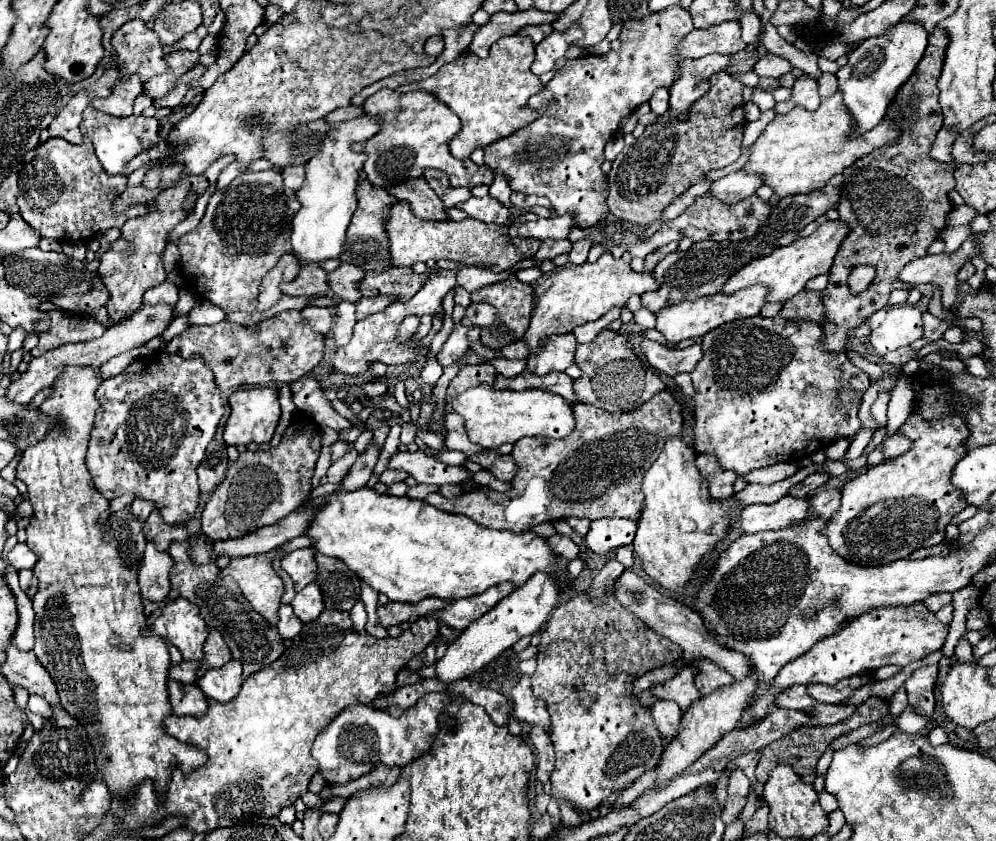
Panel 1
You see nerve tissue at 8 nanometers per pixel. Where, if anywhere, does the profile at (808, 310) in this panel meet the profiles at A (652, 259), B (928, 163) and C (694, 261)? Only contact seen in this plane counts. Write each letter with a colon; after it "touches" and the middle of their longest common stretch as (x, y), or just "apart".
A: apart
B: touches (823, 306)
C: apart

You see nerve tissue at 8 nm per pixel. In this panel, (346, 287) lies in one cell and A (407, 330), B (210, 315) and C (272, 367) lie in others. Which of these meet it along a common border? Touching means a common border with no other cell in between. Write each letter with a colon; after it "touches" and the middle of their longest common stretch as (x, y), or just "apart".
A: apart
B: apart
C: apart

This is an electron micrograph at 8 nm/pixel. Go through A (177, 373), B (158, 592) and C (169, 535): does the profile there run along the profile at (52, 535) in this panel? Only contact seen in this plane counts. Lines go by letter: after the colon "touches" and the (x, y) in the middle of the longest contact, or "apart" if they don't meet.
A: touches (87, 447)
B: touches (139, 569)
C: touches (143, 533)

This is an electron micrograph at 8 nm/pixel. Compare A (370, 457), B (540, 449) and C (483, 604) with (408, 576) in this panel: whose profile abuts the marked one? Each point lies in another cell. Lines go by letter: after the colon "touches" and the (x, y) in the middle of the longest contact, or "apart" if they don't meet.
A: touches (353, 489)
B: touches (472, 519)
C: touches (487, 589)

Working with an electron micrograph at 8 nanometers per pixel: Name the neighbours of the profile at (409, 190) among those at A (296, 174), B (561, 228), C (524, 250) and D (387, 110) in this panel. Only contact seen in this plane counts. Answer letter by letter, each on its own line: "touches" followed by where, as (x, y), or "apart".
A: apart
B: apart
C: touches (420, 218)
D: touches (404, 181)

